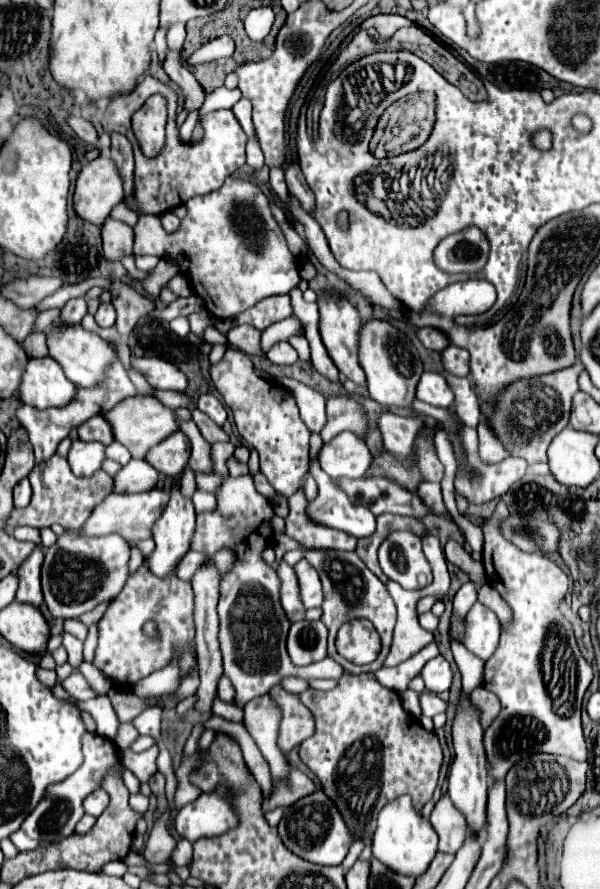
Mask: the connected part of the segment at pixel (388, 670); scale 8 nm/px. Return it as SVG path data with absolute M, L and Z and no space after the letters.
M432 641L430 645L426 645L422 651L418 651L416 655L412 655L404 663L400 663L396 667L382 667L382 669L378 669L374 673L374 677L386 689L392 689L396 693L404 693L408 689L410 679L414 679L422 671L422 667L426 665L426 661L434 659L436 655L438 655L438 647Z

